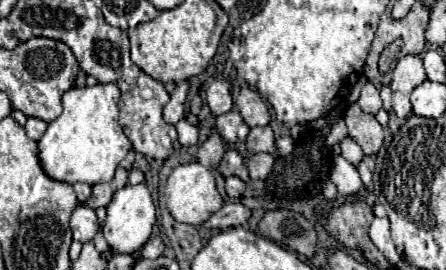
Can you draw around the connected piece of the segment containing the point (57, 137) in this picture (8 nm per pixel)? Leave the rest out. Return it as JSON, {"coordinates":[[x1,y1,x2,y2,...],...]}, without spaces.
{"coordinates":[[116,83,72,87,62,95,62,115,48,123,46,133,38,141,40,165,48,177,66,183,84,181,88,185,110,181,114,177,118,163,132,149,132,143,118,123,120,99,122,95]]}

